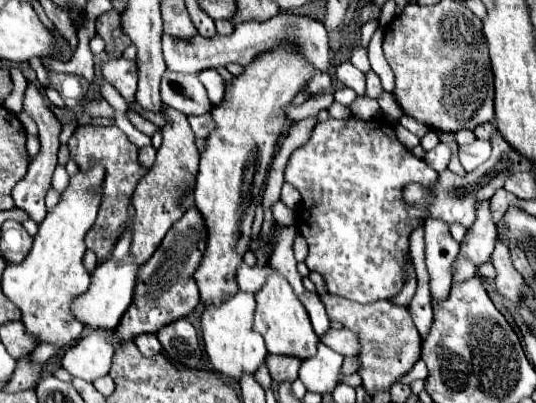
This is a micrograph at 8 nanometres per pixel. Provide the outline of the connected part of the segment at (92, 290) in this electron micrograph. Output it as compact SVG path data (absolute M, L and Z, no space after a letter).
M130 254L118 262L108 258L106 262L102 262L102 266L96 266L90 274L90 288L86 290L86 294L76 296L70 304L70 310L74 312L74 316L78 316L78 322L82 322L84 326L90 326L90 328L98 328L98 330L116 328L122 314L130 306L138 268L140 266L134 262L134 258Z

